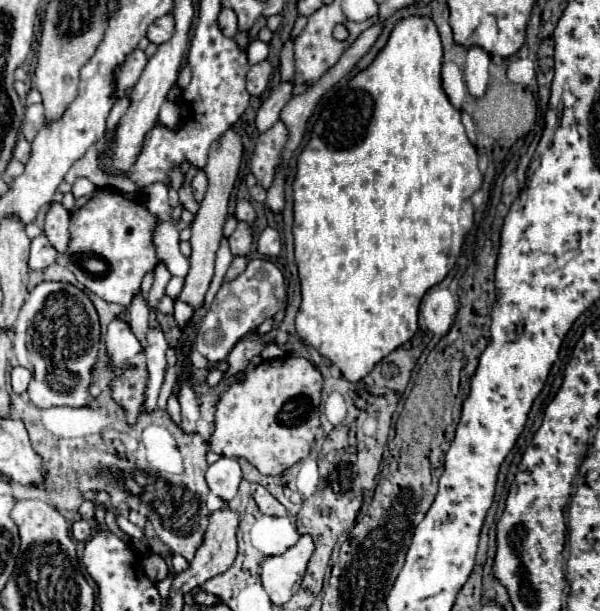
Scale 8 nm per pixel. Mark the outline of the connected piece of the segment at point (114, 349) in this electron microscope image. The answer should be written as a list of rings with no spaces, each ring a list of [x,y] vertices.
[[[114,319],[108,325],[108,331],[106,331],[106,351],[108,351],[110,363],[114,367],[128,363],[138,351],[142,351],[142,347],[140,347],[138,339],[134,337],[128,321]]]

